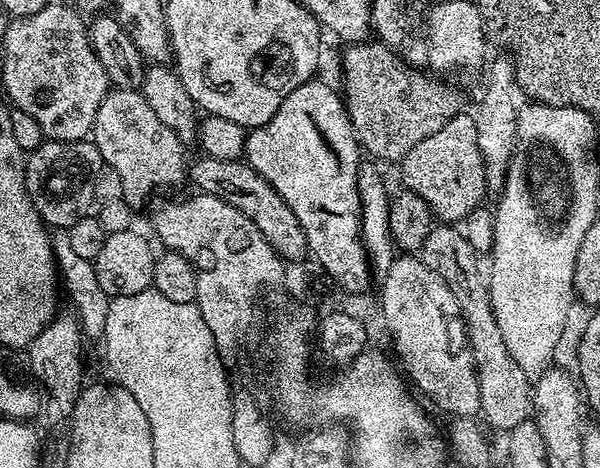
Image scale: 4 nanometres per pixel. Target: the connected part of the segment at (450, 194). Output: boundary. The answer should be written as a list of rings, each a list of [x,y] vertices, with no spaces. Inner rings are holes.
[[[460,111],[453,119],[449,119],[442,127],[441,131],[433,131],[413,151],[404,155],[401,168],[403,168],[403,185],[412,189],[425,203],[431,206],[432,214],[443,223],[459,223],[466,219],[469,214],[484,204],[483,196],[488,196],[486,185],[485,167],[483,166],[483,156],[479,150],[479,136],[475,126],[475,118],[470,112]]]

